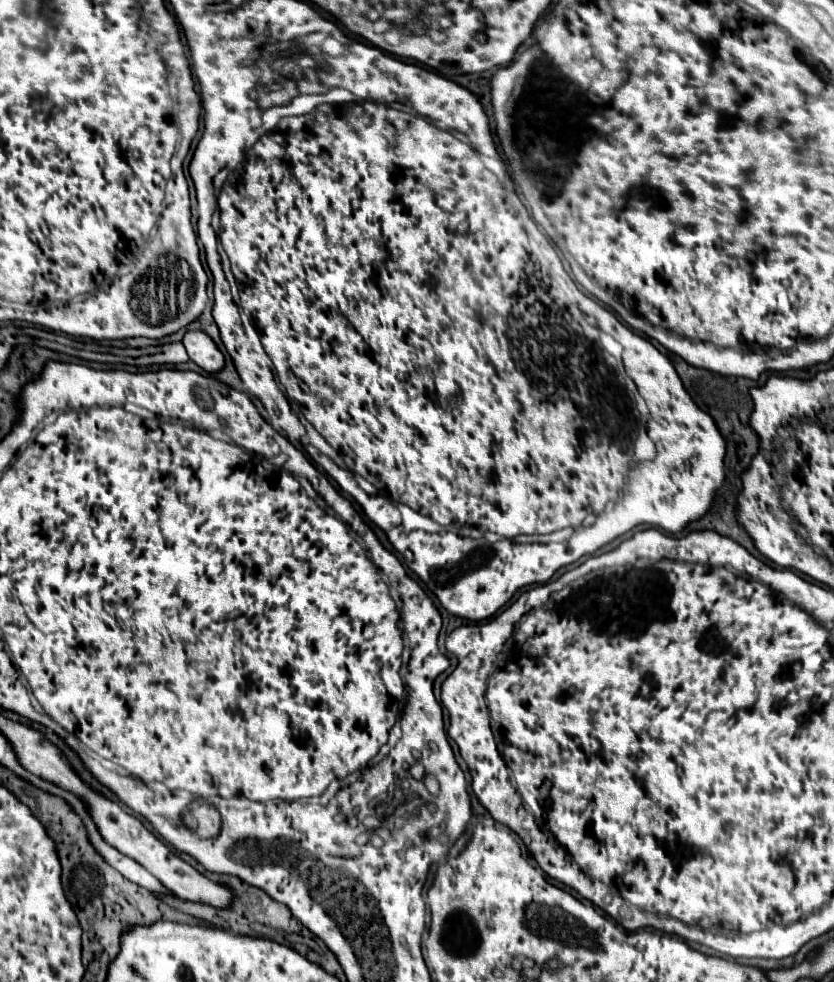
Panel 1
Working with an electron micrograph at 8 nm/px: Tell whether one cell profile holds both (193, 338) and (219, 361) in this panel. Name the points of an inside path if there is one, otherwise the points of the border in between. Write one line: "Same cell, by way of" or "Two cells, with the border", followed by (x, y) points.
Same cell, by way of (204, 353), (207, 362), (218, 362)

